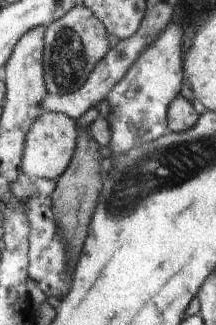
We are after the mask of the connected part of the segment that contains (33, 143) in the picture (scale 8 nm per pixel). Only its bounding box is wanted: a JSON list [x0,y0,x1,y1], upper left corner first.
[22,110,77,180]

